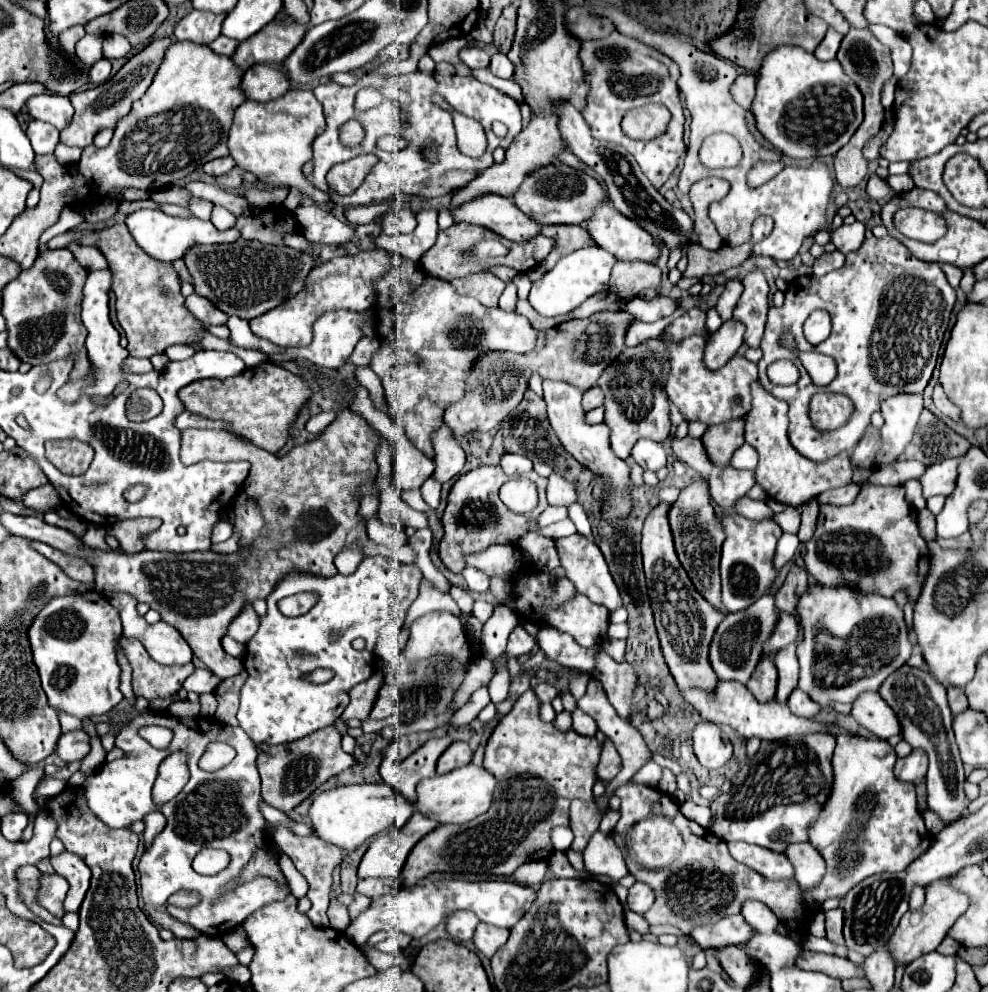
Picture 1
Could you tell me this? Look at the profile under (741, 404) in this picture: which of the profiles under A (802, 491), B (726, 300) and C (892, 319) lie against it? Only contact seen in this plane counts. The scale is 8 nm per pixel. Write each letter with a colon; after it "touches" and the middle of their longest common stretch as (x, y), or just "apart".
A: touches (751, 397)
B: apart
C: touches (757, 371)

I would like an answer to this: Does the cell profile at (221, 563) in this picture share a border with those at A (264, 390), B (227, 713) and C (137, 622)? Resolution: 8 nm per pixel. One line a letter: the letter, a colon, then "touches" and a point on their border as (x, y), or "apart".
A: touches (250, 441)
B: touches (232, 675)
C: touches (180, 634)

